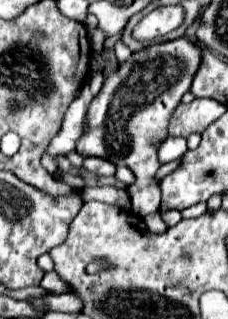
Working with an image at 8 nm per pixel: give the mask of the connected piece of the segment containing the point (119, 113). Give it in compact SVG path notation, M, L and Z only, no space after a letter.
M187 37L151 45L141 53L133 55L133 61L127 59L113 75L105 79L101 91L97 93L87 111L89 131L79 139L77 153L83 157L95 155L109 159L117 165L127 165L135 173L137 181L133 187L129 187L129 191L131 211L139 217L155 213L161 203L161 191L155 179L161 161L153 147L153 135L163 135L159 131L151 131L151 117L165 119L171 115L181 97L189 91L201 59L203 51Z

